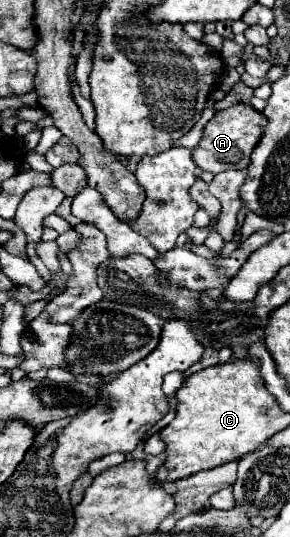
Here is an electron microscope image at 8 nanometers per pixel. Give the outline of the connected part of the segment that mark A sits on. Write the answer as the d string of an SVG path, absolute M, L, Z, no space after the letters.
M244 102L232 104L226 110L218 110L214 118L204 126L198 148L192 150L194 164L212 174L220 174L226 170L244 170L250 164L250 154L260 140L264 122L266 122L264 114L256 112L250 104L244 104Z

